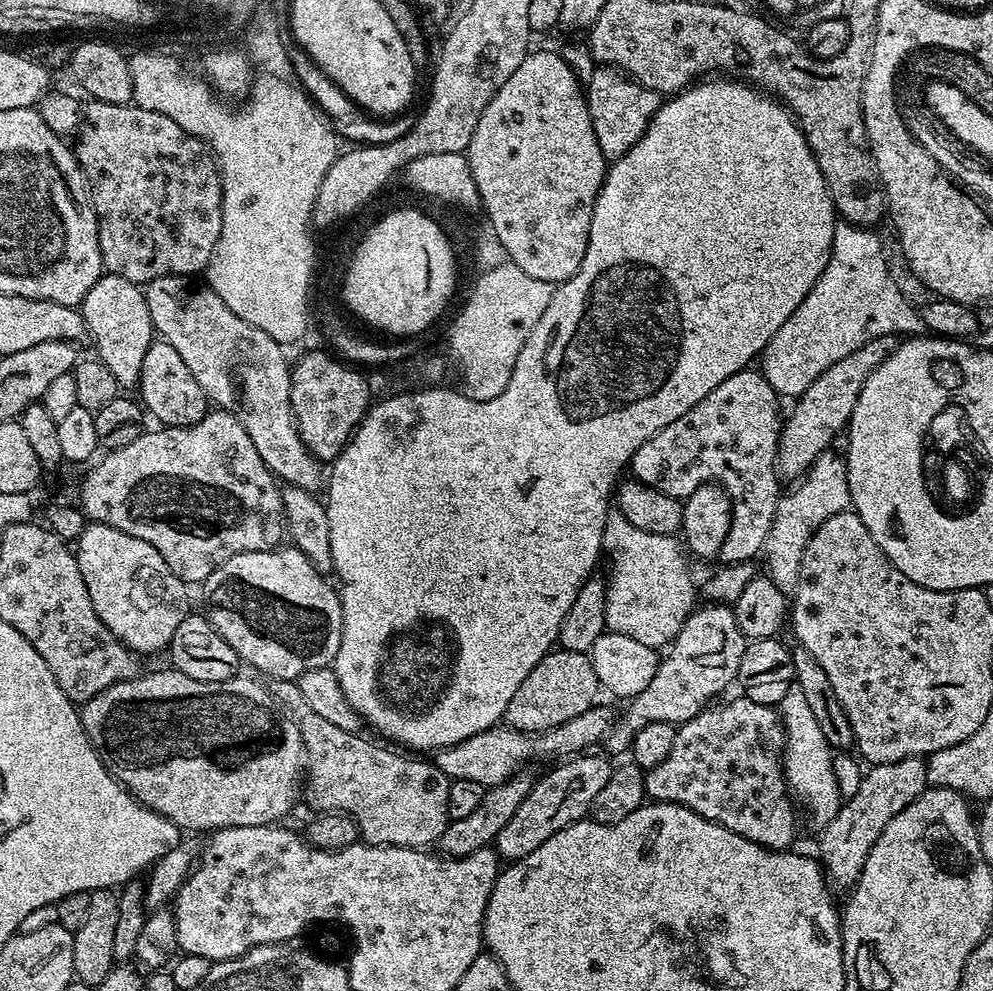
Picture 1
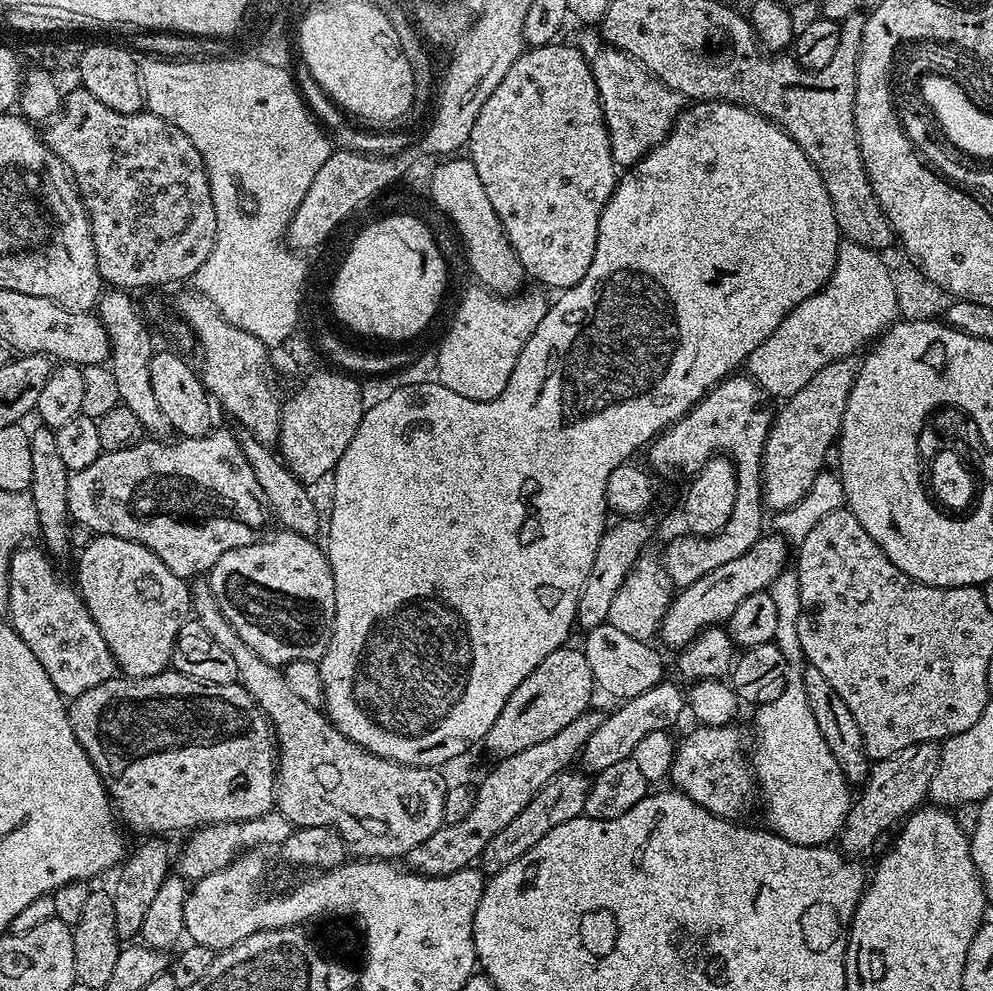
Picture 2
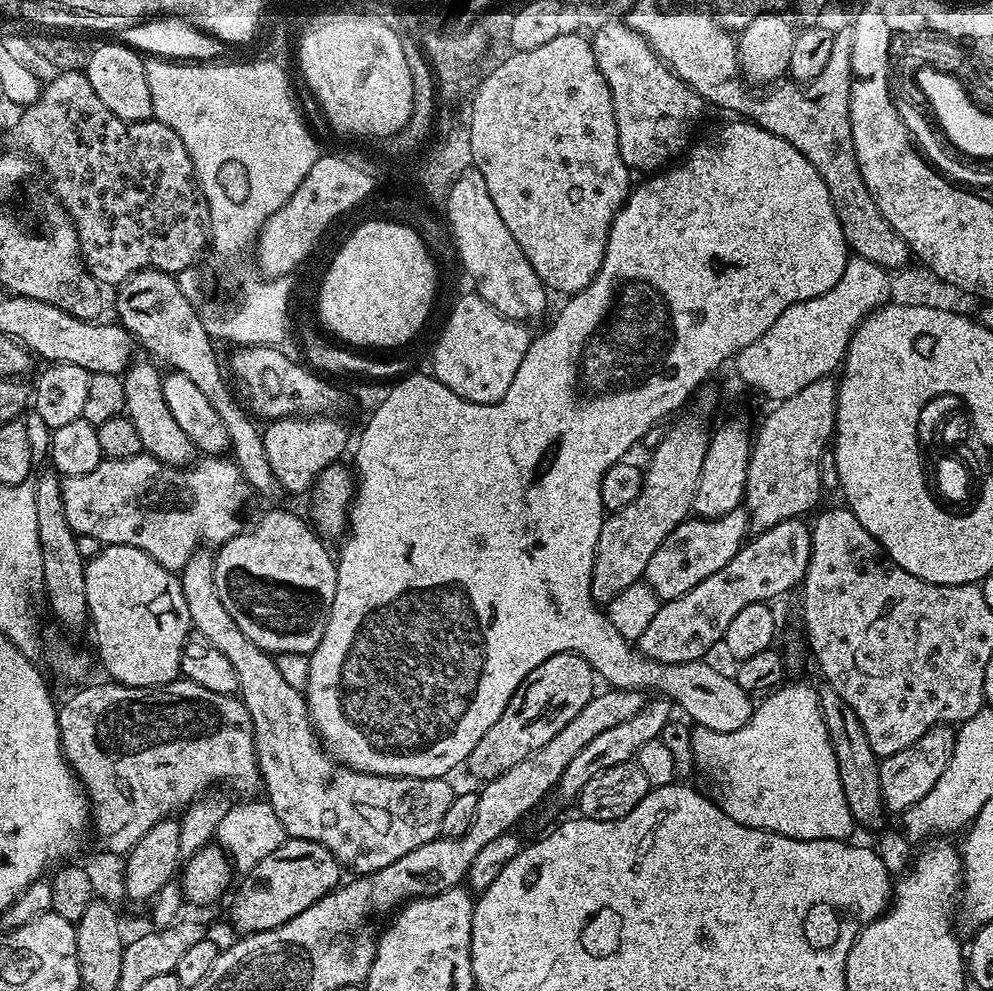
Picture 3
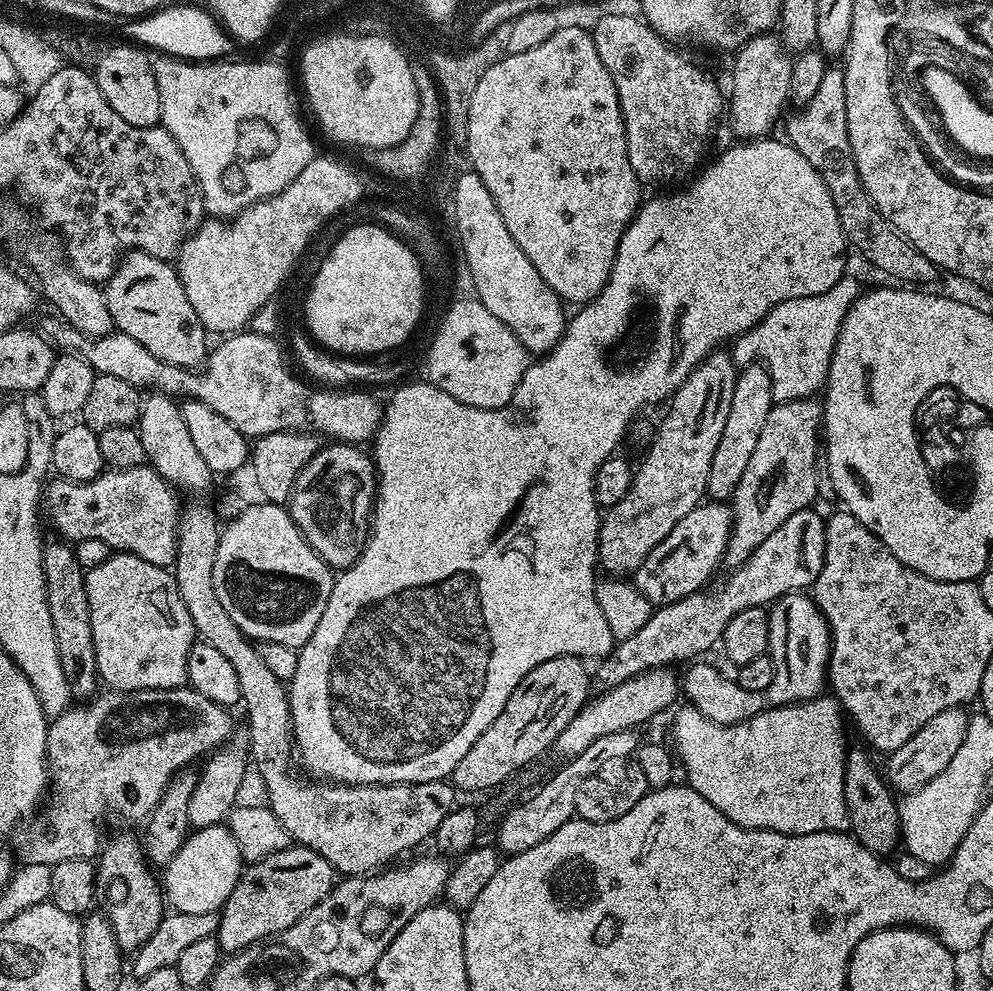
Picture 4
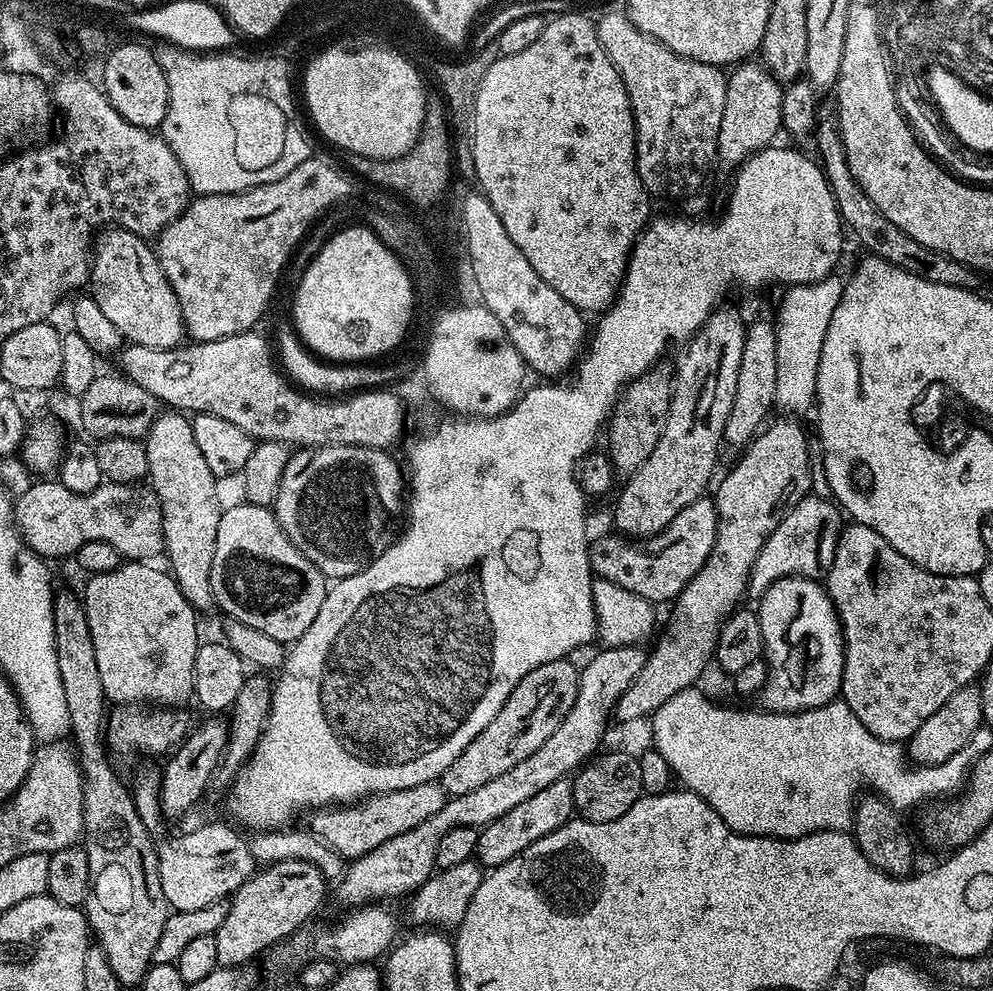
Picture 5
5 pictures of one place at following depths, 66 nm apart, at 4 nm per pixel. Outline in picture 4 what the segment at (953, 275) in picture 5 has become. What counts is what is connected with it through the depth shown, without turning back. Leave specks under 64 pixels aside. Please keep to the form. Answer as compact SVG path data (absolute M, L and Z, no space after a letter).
M828 67L822 78L822 86L818 86L818 91L815 92L814 98L810 98L810 102L797 107L795 111L796 113L789 118L783 135L786 137L787 143L791 144L794 150L798 150L798 154L802 154L802 158L806 158L806 162L810 162L810 166L814 166L814 170L818 170L822 182L826 182L826 190L830 190L830 198L834 202L834 210L838 210L838 222L844 231L845 241L851 247L853 244L878 271L885 272L888 276L893 276L896 279L893 281L903 282L908 286L928 286L928 283L938 275L936 264L930 262L930 258L926 258L926 254L919 252L877 210L876 203L868 197L862 182L858 178L858 170L854 166L854 154L850 150L850 130L846 130L846 90L844 89L843 67Z

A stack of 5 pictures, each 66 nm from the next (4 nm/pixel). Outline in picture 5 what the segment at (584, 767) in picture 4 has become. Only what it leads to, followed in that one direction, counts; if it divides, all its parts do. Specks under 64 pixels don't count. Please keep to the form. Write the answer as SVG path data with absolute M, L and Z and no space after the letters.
M564 780L554 782L550 786L546 786L546 790L538 790L538 794L526 798L526 802L518 802L518 806L514 806L514 810L506 810L506 814L502 814L494 822L485 824L483 828L479 829L480 837L475 859L488 870L502 866L510 858L514 858L522 850L526 850L526 846L530 846L538 838L567 824L569 820L573 819L573 816L571 783Z

